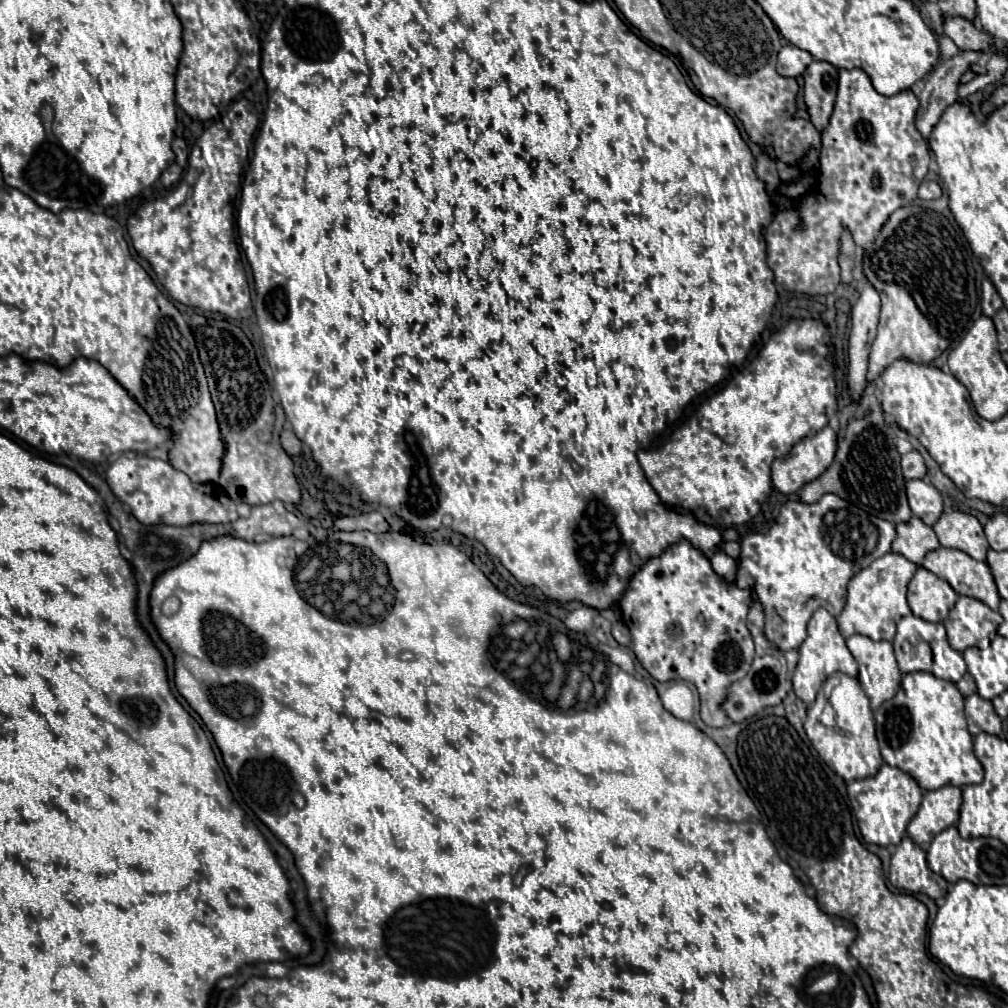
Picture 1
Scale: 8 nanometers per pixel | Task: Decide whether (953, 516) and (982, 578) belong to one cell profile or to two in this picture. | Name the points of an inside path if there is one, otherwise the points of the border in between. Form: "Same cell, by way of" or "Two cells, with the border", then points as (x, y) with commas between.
Two cells, with the border (941, 546), (964, 551), (972, 559), (986, 562)

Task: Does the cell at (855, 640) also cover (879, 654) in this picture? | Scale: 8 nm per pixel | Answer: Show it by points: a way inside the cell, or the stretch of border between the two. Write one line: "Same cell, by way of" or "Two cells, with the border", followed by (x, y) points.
Same cell, by way of (868, 645)

